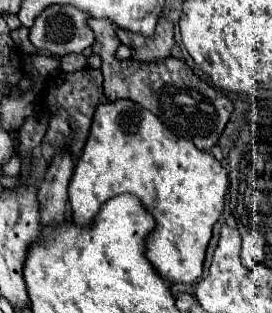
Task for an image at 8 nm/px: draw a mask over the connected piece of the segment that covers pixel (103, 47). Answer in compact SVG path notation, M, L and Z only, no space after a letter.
M91 18L87 24L95 34L93 52L99 54L103 60L103 66L101 66L103 78L105 78L103 90L111 102L133 100L137 104L143 104L143 108L159 116L161 122L175 136L191 140L199 150L211 150L217 144L233 112L233 104L227 96L223 96L219 90L211 88L207 82L195 76L191 68L177 58L167 58L157 64L135 64L133 60L123 60L123 62L115 60L113 54L121 44L115 34L115 26L105 19L94 18Z

